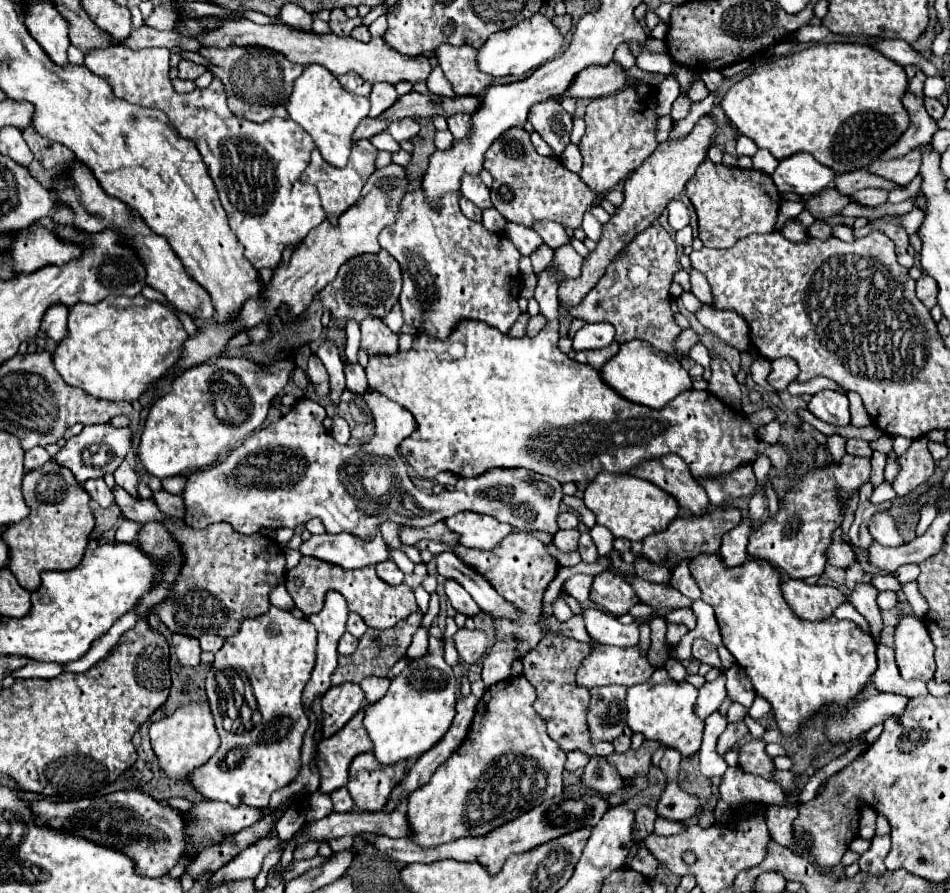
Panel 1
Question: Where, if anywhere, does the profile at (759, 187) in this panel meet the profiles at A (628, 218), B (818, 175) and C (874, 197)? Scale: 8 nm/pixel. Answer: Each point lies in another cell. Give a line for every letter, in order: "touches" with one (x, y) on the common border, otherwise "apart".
A: touches (693, 174)
B: touches (775, 184)
C: apart

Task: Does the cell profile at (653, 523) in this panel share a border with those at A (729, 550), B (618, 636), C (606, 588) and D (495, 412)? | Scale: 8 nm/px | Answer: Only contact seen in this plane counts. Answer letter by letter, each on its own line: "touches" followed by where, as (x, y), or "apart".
A: apart
B: apart
C: apart
D: touches (608, 474)

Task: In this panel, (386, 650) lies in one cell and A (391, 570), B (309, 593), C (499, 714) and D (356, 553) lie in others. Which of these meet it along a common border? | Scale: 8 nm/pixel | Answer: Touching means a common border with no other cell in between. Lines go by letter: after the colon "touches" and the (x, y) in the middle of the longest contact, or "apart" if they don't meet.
A: apart
B: touches (393, 625)
C: apart
D: apart

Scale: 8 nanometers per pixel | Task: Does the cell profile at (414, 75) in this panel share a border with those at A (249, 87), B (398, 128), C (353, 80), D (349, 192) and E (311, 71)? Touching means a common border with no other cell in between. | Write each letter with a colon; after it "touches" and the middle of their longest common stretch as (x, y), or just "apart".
A: touches (258, 46)
B: apart
C: touches (358, 74)
D: apart
E: touches (323, 67)

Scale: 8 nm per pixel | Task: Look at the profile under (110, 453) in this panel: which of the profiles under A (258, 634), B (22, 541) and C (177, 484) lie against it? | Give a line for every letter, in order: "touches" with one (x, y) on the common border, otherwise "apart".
A: apart
B: touches (68, 469)
C: apart

